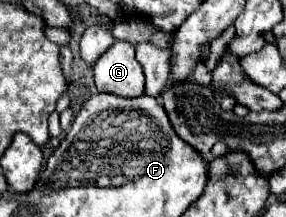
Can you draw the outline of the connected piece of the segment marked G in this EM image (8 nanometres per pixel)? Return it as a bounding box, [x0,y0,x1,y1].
[93,41,145,97]

